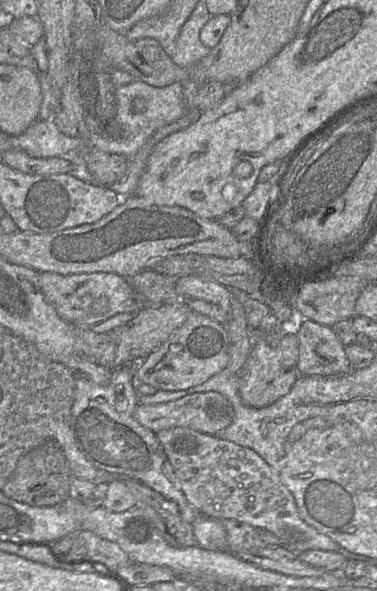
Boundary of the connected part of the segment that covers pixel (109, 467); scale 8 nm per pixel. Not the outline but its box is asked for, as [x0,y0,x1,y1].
[71,364,200,524]

